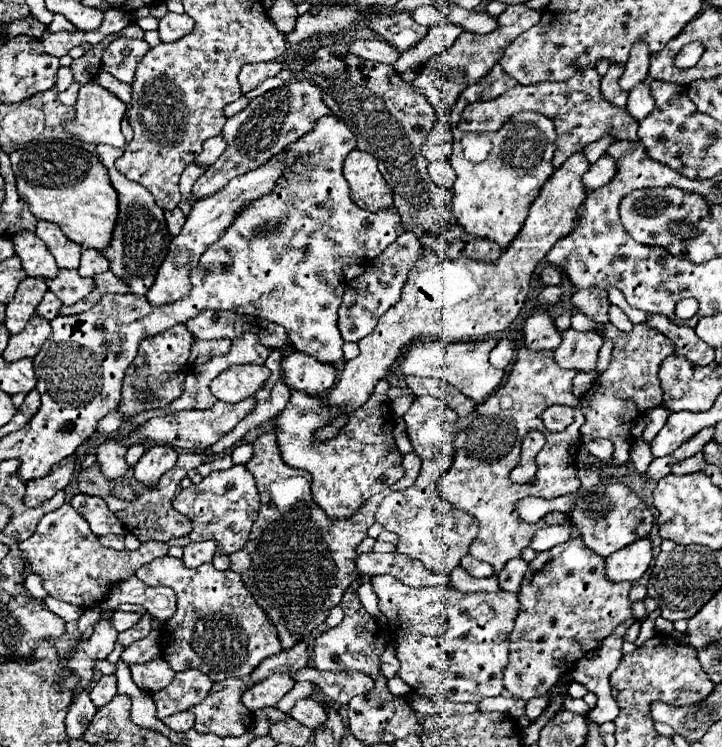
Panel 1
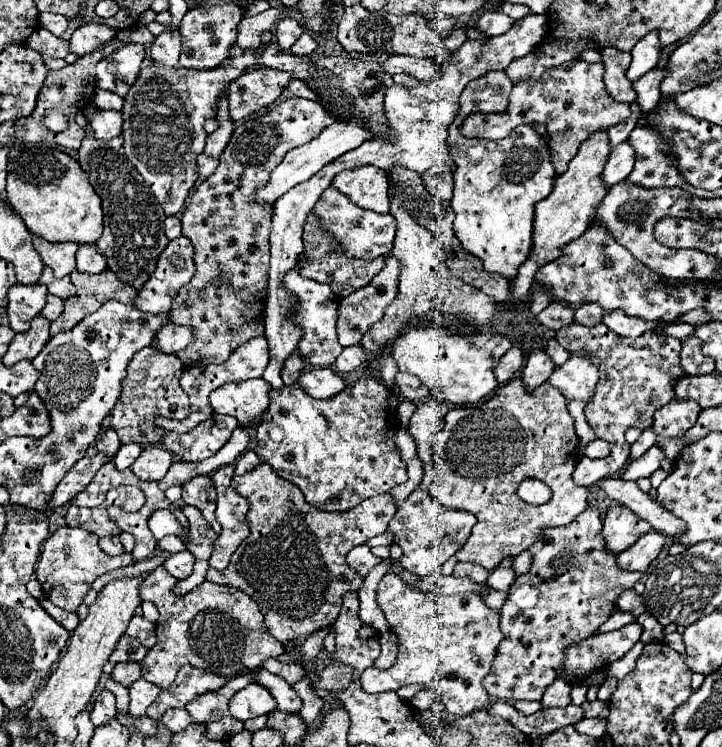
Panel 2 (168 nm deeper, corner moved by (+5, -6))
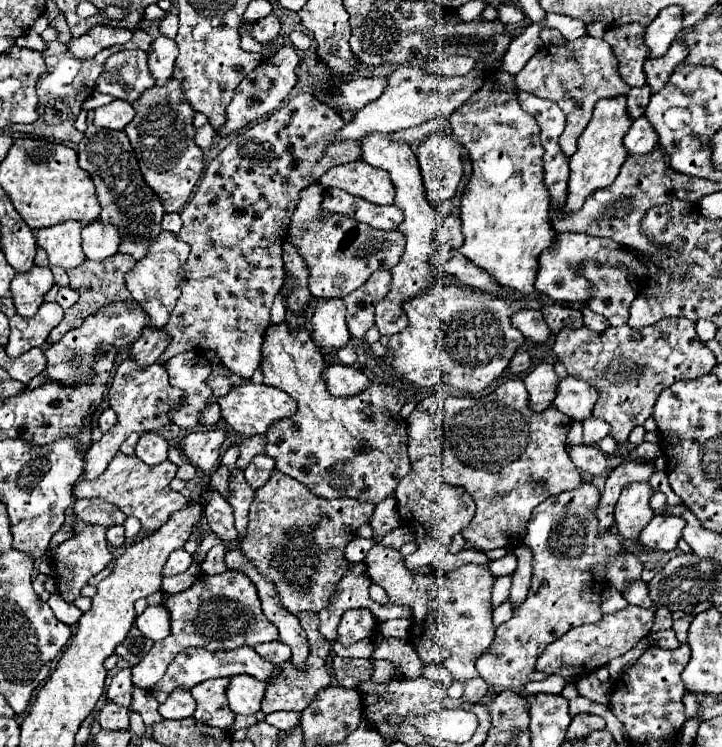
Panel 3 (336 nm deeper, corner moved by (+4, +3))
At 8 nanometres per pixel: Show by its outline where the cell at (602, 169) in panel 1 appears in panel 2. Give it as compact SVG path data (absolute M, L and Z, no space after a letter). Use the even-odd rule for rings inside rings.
M625 141L625 143L619 143L611 155L609 155L609 161L605 165L605 171L603 171L603 181L607 183L607 187L623 181L635 167L635 149Z

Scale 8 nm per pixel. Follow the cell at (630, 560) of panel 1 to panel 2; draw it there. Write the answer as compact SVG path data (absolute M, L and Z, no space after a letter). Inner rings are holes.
M651 529L633 547L629 547L623 553L617 555L619 567L629 569L629 571L643 571L645 573L649 569L651 561L661 553L665 541L667 541L665 535L661 535L655 529Z

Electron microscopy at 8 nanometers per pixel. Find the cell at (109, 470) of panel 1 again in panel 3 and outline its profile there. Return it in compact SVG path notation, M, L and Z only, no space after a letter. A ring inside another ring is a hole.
M106 408L98 418L98 428L106 434L108 430L112 430L112 426L116 426L116 412L112 408Z

